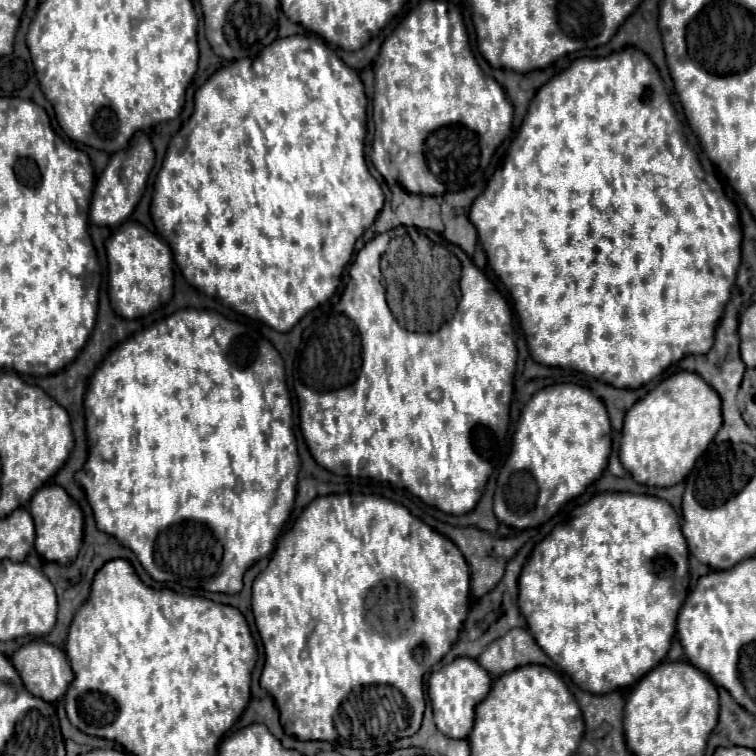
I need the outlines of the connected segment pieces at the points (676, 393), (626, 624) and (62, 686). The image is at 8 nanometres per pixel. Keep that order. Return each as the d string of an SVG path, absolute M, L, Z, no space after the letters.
M678 372L660 382L628 410L620 440L622 466L638 484L658 488L674 486L688 476L720 428L722 402L718 392L702 376Z
M602 492L594 496L590 502L586 502L584 506L578 506L572 510L570 518L558 524L534 548L518 580L518 606L522 616L526 618L528 630L534 636L536 644L554 660L554 664L558 664L582 690L592 694L606 694L606 692L634 686L646 672L650 672L650 668L654 668L654 664L660 664L666 658L672 644L672 636L676 632L678 610L684 604L688 594L688 584L690 584L688 572L690 572L690 564L688 564L686 540L680 532L678 514L666 500L656 496L646 496L646 494L632 494L632 492Z
M34 640L34 642L22 646L20 650L14 652L14 656L10 660L12 660L14 668L18 670L26 690L32 696L38 696L38 698L42 698L46 702L58 702L66 694L70 682L74 680L74 672L70 668L66 652L62 648L58 648L58 646L52 646L52 644L44 642L44 640Z

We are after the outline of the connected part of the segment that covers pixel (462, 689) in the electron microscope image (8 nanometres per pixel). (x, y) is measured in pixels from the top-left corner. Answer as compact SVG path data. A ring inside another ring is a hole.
M456 658L452 664L436 670L428 678L428 696L434 710L434 722L448 738L468 738L474 726L474 708L490 692L490 674L472 658Z

